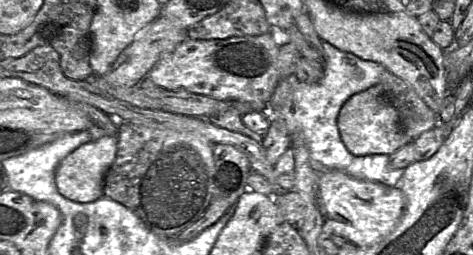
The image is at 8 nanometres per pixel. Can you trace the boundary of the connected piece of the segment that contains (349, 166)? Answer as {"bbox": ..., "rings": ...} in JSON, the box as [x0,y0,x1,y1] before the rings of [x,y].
{"bbox":[268,41,403,187],"rings":[[[323,41],[322,45],[326,53],[322,79],[313,84],[303,83],[297,78],[289,83],[281,80],[269,103],[268,113],[271,119],[282,120],[291,135],[300,133],[304,137],[315,169],[343,171],[358,179],[396,187],[403,170],[390,169],[389,156],[386,154],[352,155],[343,144],[337,125],[339,111],[346,101],[353,95],[378,85],[383,75],[390,72],[379,63],[363,60],[327,41]]]}

